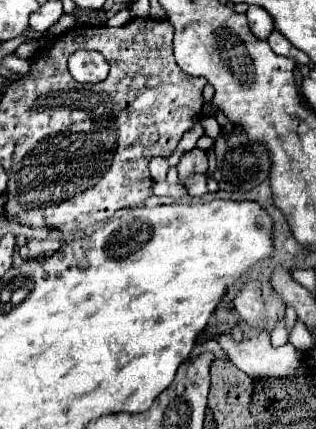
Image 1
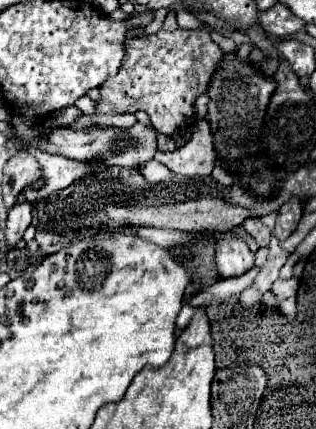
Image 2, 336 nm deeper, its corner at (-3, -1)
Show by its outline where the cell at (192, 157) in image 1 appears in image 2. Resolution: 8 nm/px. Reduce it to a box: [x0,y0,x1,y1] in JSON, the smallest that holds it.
[156,120,216,176]

